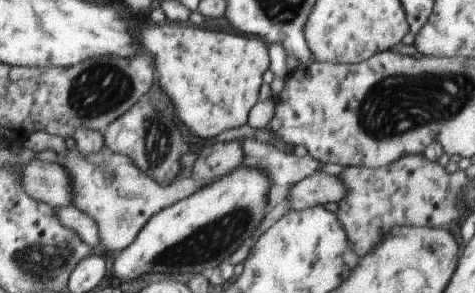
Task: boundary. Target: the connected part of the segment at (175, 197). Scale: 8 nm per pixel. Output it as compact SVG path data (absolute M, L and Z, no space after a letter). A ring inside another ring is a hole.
M103 147L99 152L87 153L81 155L78 150L66 150L66 155L60 156L57 153L56 162L66 168L70 176L70 188L72 192L72 204L76 206L83 214L92 217L95 224L98 224L98 237L102 251L117 252L130 245L139 231L147 224L147 221L159 211L175 204L181 199L187 198L191 193L198 191L205 186L204 182L195 181L192 177L175 179L170 185L160 185L155 179L147 176L142 170L139 170L130 156L116 153L110 148Z

